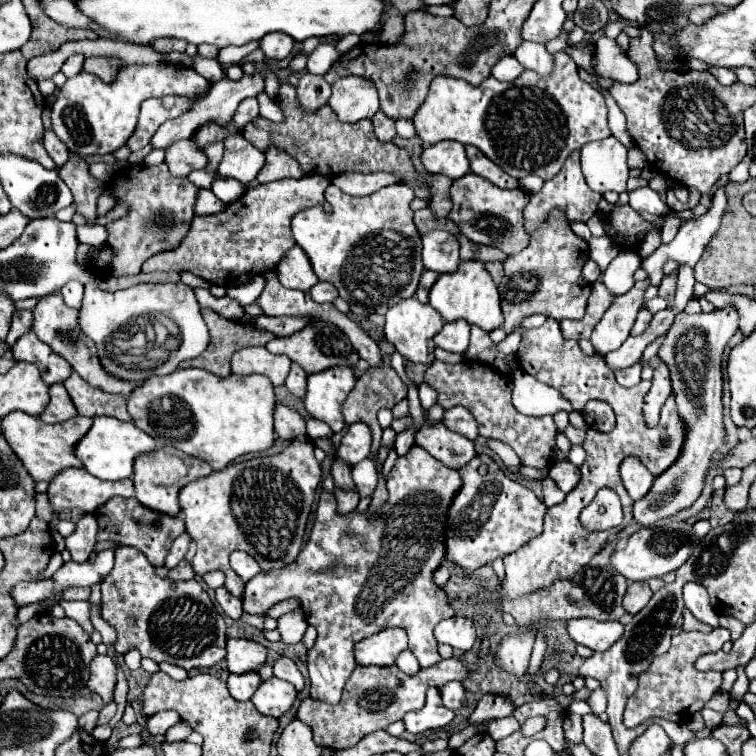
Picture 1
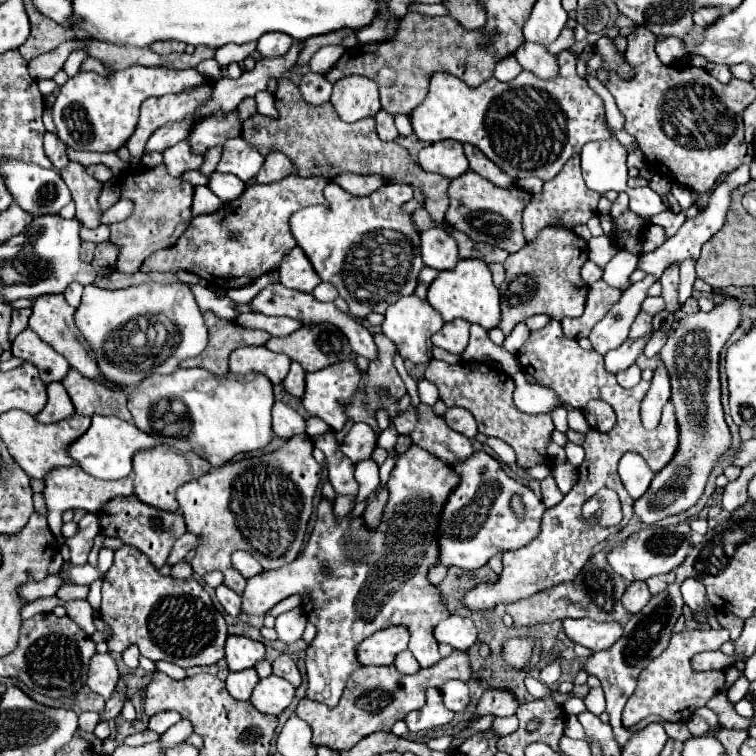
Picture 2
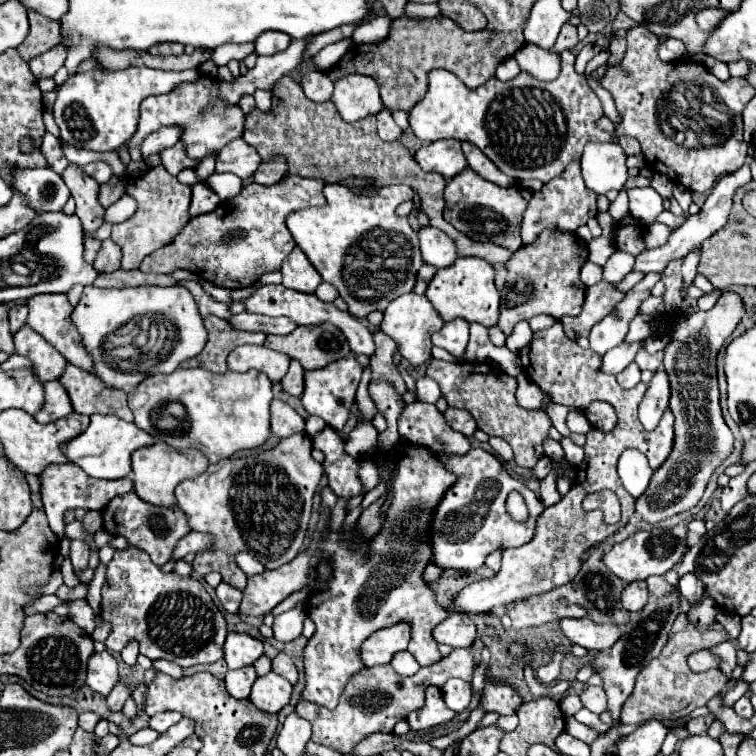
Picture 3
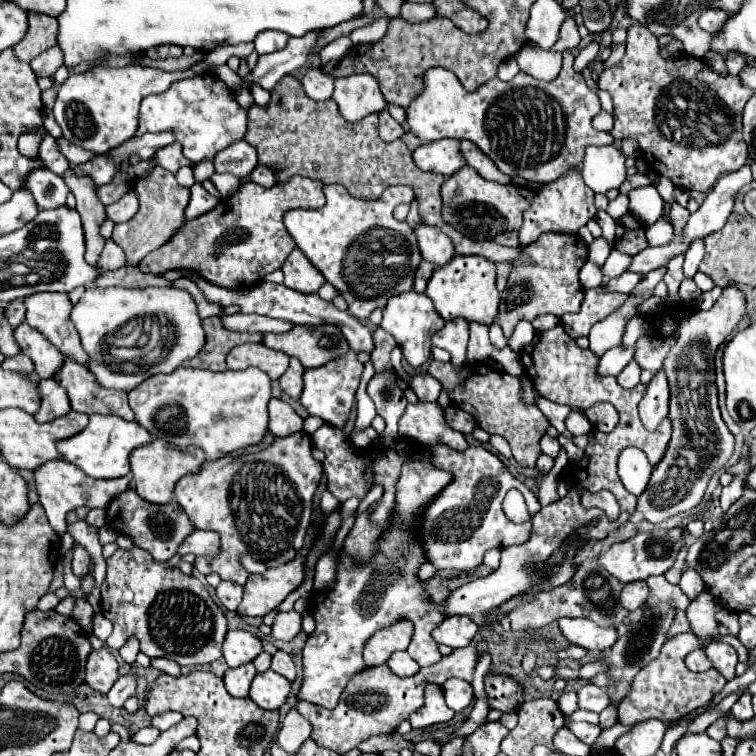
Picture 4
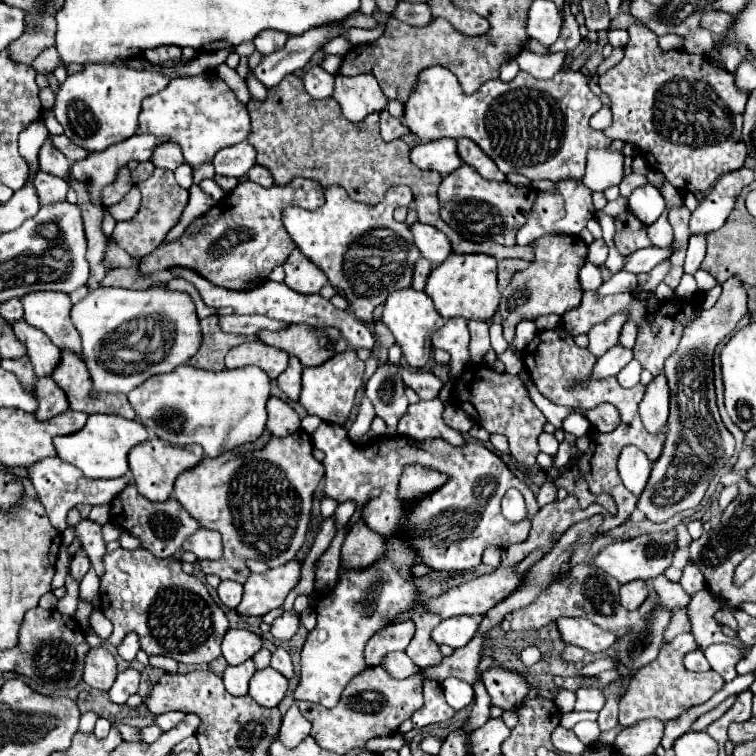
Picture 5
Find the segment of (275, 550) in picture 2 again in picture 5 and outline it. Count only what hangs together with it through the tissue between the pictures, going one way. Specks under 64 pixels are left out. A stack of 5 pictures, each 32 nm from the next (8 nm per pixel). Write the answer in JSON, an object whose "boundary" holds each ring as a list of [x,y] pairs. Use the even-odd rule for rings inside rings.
{"boundary":[[[298,430],[284,438],[272,436],[266,448],[252,452],[252,456],[254,458],[242,458],[236,452],[224,452],[218,458],[204,458],[196,468],[184,472],[174,484],[174,498],[194,520],[198,520],[200,528],[218,530],[222,534],[222,558],[196,560],[196,566],[204,574],[216,574],[222,580],[236,580],[240,584],[244,584],[246,576],[250,576],[250,570],[244,564],[246,558],[262,560],[268,564],[268,568],[276,568],[294,560],[306,538],[314,490],[324,476],[324,466],[312,456],[312,440],[304,430]]]}

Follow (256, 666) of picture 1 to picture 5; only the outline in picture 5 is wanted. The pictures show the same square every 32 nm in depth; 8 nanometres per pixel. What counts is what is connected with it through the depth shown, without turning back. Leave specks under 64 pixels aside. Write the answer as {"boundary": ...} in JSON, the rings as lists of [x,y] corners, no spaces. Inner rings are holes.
{"boundary":[[[228,630],[222,640],[222,654],[230,666],[242,664],[262,648],[262,638],[248,630]]]}

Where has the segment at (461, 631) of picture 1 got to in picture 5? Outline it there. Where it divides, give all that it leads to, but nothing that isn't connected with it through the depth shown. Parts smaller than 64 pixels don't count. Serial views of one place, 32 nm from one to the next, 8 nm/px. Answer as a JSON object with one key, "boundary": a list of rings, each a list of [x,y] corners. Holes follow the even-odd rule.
{"boundary":[[[454,616],[448,620],[442,620],[432,630],[432,640],[436,644],[448,644],[452,648],[466,646],[478,630],[478,622],[472,616]]]}

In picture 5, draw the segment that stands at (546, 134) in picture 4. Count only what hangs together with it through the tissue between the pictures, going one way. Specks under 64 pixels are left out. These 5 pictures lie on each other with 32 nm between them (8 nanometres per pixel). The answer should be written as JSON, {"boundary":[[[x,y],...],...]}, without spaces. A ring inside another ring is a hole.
{"boundary":[[[566,54],[564,68],[552,80],[536,80],[518,72],[512,82],[488,80],[474,94],[466,94],[456,76],[432,66],[420,72],[416,90],[404,106],[404,124],[422,142],[440,138],[470,138],[488,154],[500,172],[522,174],[528,180],[582,178],[588,148],[606,148],[612,138],[590,128],[588,120],[602,108],[582,72],[570,70],[572,56]]]}

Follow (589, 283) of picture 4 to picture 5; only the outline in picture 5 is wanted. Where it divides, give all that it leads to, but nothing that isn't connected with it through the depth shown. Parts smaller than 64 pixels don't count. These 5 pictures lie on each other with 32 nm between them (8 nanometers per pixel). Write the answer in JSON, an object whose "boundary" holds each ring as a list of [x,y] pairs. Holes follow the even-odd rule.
{"boundary":[[[586,262],[580,270],[580,284],[582,284],[582,290],[598,290],[602,284],[600,268],[594,266],[592,262]]]}

